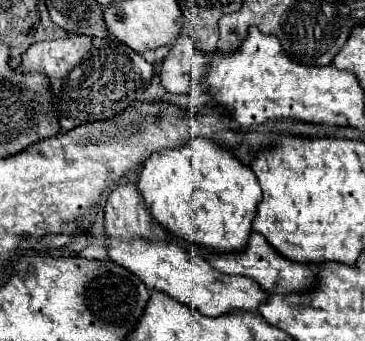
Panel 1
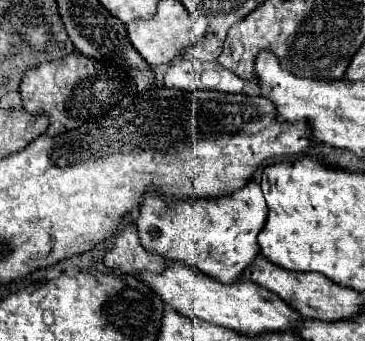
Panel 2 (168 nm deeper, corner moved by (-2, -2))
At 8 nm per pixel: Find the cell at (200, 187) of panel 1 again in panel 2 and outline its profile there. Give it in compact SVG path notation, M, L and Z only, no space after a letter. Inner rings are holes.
M249 181L245 187L227 193L223 197L209 197L209 199L177 199L167 201L163 199L163 195L159 197L159 193L149 191L143 197L143 203L139 207L139 219L137 219L137 231L139 237L143 241L143 247L147 251L159 253L161 257L169 259L169 261L185 261L187 265L215 277L221 283L235 283L239 279L239 275L243 273L243 269L259 255L259 243L257 243L257 235L263 229L267 219L267 205L263 199L263 191L259 187L259 183Z

